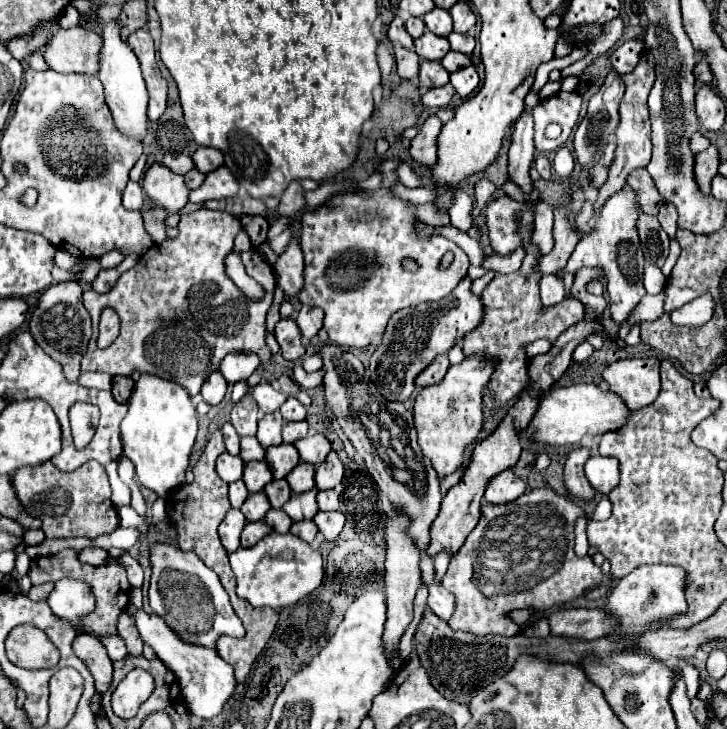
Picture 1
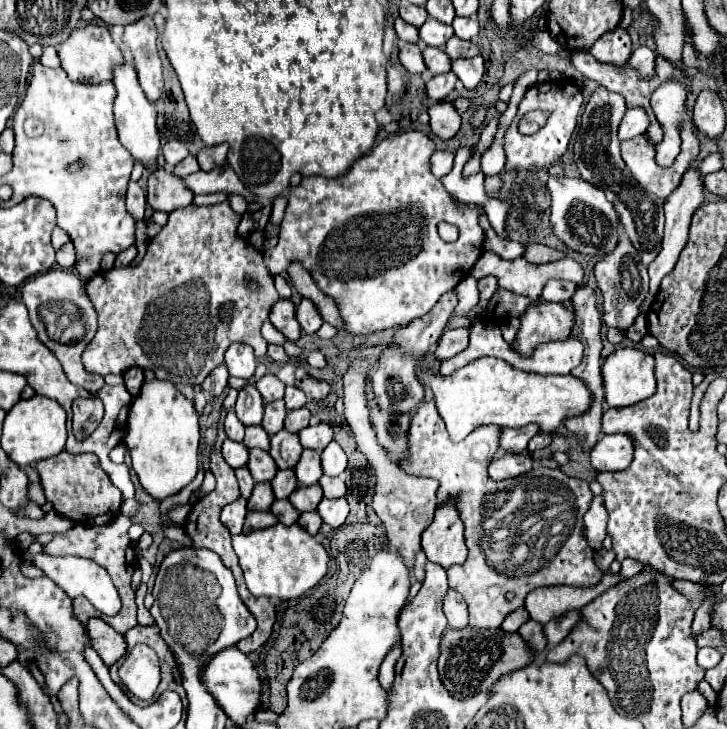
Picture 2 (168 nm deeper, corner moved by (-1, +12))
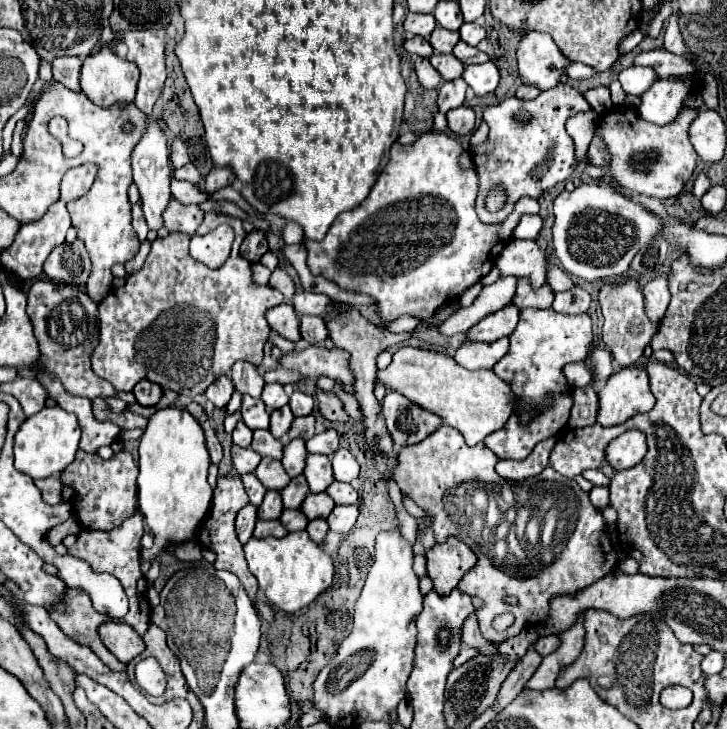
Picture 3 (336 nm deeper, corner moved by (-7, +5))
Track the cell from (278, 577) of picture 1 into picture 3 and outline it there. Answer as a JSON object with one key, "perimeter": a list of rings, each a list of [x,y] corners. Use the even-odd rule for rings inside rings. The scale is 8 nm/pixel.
{"perimeter":[[[306,531],[288,533],[282,539],[252,537],[244,545],[244,553],[246,553],[248,569],[258,579],[258,587],[264,591],[268,603],[286,613],[296,613],[308,607],[322,591],[326,591],[332,585],[332,577],[334,577],[332,559],[320,549],[320,545],[316,545],[308,537]]]}

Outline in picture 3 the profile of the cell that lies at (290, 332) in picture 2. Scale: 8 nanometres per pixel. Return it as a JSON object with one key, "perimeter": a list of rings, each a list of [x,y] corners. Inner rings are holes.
{"perimeter":[[[282,303],[282,305],[272,307],[270,311],[266,311],[266,319],[268,319],[270,327],[276,333],[280,333],[282,337],[286,337],[290,341],[300,339],[300,321],[298,321],[296,311],[290,303]]]}

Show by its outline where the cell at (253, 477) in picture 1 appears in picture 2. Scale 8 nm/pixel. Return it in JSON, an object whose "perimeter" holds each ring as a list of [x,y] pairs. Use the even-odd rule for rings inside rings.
{"perimeter":[[[258,448],[250,450],[250,460],[246,466],[248,466],[254,482],[270,482],[278,472],[278,466],[272,460],[272,456],[264,450],[258,450]]]}

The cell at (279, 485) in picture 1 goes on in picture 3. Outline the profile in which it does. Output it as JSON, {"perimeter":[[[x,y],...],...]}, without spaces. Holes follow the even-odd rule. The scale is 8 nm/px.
{"perimeter":[[[298,475],[294,477],[288,487],[284,487],[280,493],[282,493],[282,501],[284,501],[284,507],[288,509],[300,509],[302,501],[306,499],[308,495],[308,483],[306,483],[306,477],[304,475]]]}

